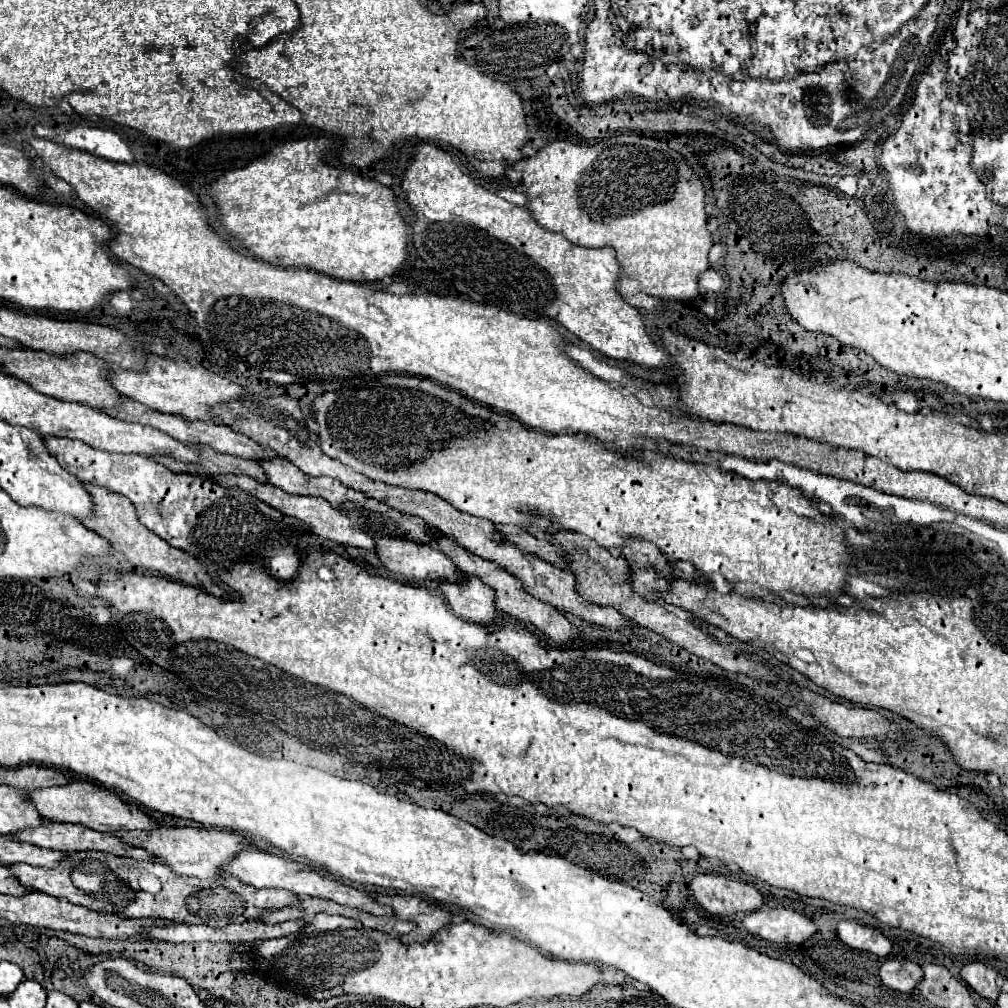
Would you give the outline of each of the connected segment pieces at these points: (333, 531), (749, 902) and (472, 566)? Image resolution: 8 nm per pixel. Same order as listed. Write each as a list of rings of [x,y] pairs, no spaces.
[[[227,474],[227,476],[217,476],[215,482],[221,482],[223,486],[239,486],[241,490],[253,494],[255,498],[267,502],[269,506],[281,510],[283,514],[287,516],[293,516],[293,518],[299,518],[303,520],[317,536],[321,538],[327,538],[327,540],[333,540],[333,542],[339,542],[339,544],[345,544],[345,546],[355,546],[355,548],[363,548],[363,550],[371,550],[375,552],[375,540],[363,532],[363,530],[357,530],[355,526],[351,526],[351,520],[343,514],[339,514],[339,510],[335,510],[333,506],[329,506],[323,498],[313,498],[313,496],[295,496],[295,494],[287,494],[285,490],[279,490],[277,486],[271,486],[271,484],[259,484],[255,482],[253,478],[249,476],[233,476],[233,474]]]
[[[697,874],[689,886],[695,900],[711,914],[755,912],[763,902],[763,896],[755,886],[725,876]]]
[[[441,538],[441,540],[439,540],[439,550],[441,550],[443,554],[451,556],[451,560],[459,566],[459,570],[463,570],[463,572],[467,572],[467,574],[471,574],[471,576],[477,576],[483,584],[487,584],[489,588],[493,588],[495,594],[497,594],[497,606],[499,606],[499,610],[503,610],[503,612],[507,612],[507,614],[511,614],[513,618],[519,618],[519,620],[523,620],[523,622],[531,622],[533,626],[537,626],[543,634],[547,634],[547,636],[553,638],[555,642],[565,642],[565,640],[573,640],[573,638],[579,638],[579,636],[581,636],[579,628],[575,628],[575,624],[569,622],[557,608],[553,608],[553,606],[549,606],[549,604],[537,600],[535,596],[529,596],[529,594],[523,590],[523,584],[519,584],[519,580],[517,580],[513,574],[505,572],[505,570],[499,568],[495,562],[487,562],[487,560],[475,556],[473,552],[469,552],[469,550],[465,550],[463,546],[455,544],[451,538]]]

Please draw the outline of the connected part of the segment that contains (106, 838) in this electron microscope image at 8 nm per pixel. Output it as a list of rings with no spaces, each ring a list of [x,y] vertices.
[[[43,822],[43,826],[35,826],[31,830],[9,834],[19,842],[29,842],[39,848],[59,850],[59,852],[75,852],[75,850],[101,850],[111,852],[115,856],[127,856],[135,860],[151,860],[151,854],[143,848],[129,846],[119,838],[107,832],[95,832],[91,828],[79,824],[61,824],[61,822]]]

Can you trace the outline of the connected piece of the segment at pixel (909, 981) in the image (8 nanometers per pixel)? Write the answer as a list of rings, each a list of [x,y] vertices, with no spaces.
[[[885,960],[879,968],[881,982],[897,992],[911,992],[923,978],[921,966],[907,960]]]

